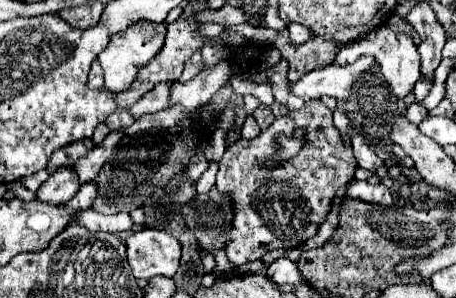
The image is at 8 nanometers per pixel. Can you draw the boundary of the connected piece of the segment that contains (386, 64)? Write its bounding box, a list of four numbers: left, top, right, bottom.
[334,25,420,97]

